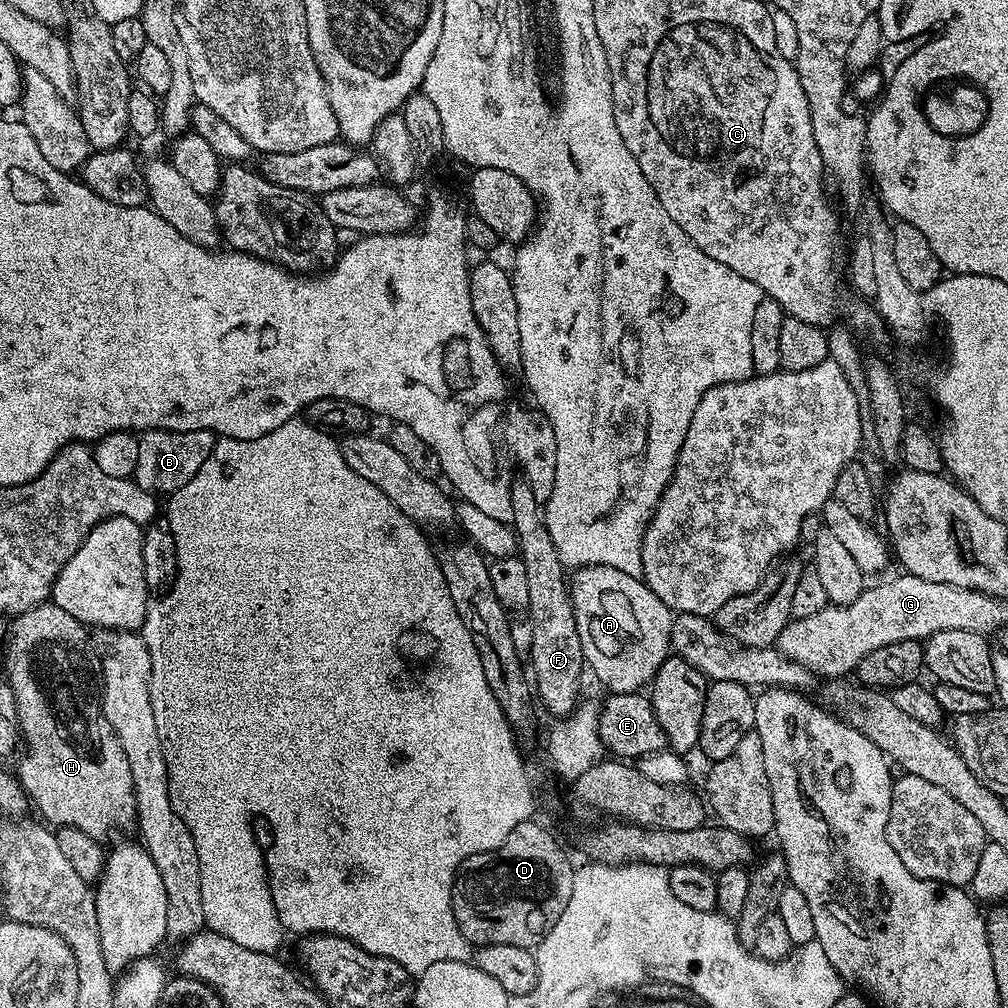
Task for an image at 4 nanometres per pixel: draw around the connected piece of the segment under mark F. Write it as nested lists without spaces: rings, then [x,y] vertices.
[[[519,479],[511,481],[510,527],[515,532],[519,558],[526,566],[530,594],[526,609],[526,617],[533,624],[534,630],[530,672],[534,677],[534,692],[539,703],[540,700],[544,703],[545,710],[552,718],[563,718],[576,707],[580,679],[584,672],[586,676],[582,638],[578,638],[578,626],[574,622],[570,580],[554,546],[554,538],[550,538],[550,530],[544,525],[542,504],[541,501],[536,501],[537,489],[527,479]]]

